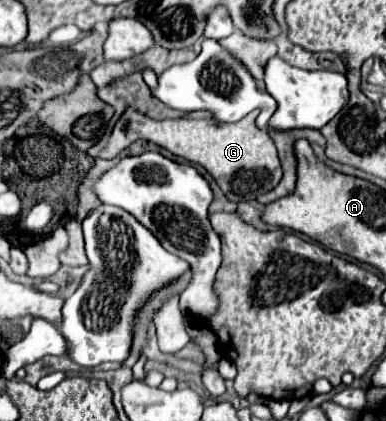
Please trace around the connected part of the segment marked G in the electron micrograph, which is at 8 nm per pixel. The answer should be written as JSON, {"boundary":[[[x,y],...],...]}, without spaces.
{"boundary":[[[126,107],[126,111],[116,121],[108,145],[100,151],[102,159],[114,159],[122,149],[138,139],[152,141],[176,157],[184,157],[190,163],[202,165],[220,185],[224,195],[234,201],[254,201],[258,195],[272,191],[280,179],[282,169],[276,153],[276,145],[266,131],[260,131],[254,125],[258,111],[248,113],[244,119],[236,123],[220,123],[216,119],[164,119],[156,121],[134,107]]]}

